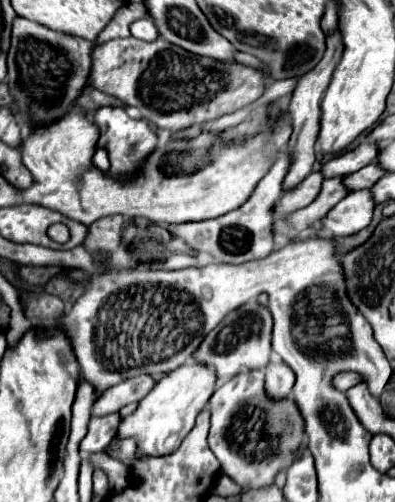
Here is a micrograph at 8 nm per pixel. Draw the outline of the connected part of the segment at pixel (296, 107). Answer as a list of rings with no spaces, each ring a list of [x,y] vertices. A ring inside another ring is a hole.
[[[335,31],[331,37],[327,37],[327,51],[321,59],[321,63],[311,69],[309,73],[305,73],[305,77],[299,79],[291,99],[289,99],[289,117],[291,117],[291,125],[293,125],[293,135],[287,143],[287,151],[291,151],[293,155],[293,163],[291,163],[291,169],[283,181],[283,187],[289,189],[297,183],[301,183],[309,173],[311,173],[311,165],[315,161],[315,151],[313,151],[313,145],[315,145],[315,139],[317,139],[317,133],[319,133],[319,119],[321,119],[321,109],[319,109],[319,103],[321,103],[321,97],[331,81],[331,75],[333,75],[333,69],[335,65],[339,63],[341,59],[341,53],[343,53],[343,43],[341,43],[341,35],[339,31]]]

